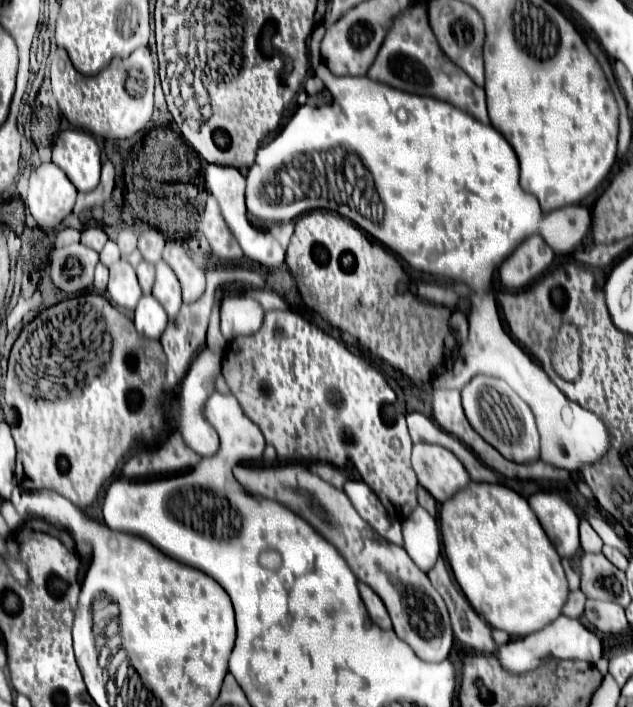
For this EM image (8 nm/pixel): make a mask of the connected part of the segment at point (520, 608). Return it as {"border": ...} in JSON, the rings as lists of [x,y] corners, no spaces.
{"border":[[[468,483],[464,491],[440,505],[440,531],[444,553],[462,593],[494,629],[504,629],[512,637],[526,637],[560,617],[568,599],[568,581],[560,557],[548,541],[528,501],[500,483]]]}

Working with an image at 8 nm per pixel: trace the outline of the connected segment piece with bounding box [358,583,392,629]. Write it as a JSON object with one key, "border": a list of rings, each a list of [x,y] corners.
{"border":[[[358,583],[358,589],[360,589],[360,595],[362,595],[362,601],[368,609],[368,615],[370,619],[382,627],[382,629],[392,629],[392,621],[390,621],[390,615],[382,603],[382,599],[366,585],[366,583]]]}

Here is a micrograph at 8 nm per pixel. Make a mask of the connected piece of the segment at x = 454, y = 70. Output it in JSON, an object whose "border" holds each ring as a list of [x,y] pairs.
{"border":[[[426,1],[410,5],[404,13],[400,13],[394,19],[378,51],[378,57],[368,71],[368,77],[380,83],[386,83],[394,89],[406,91],[406,93],[416,93],[416,95],[426,95],[426,97],[446,101],[458,107],[460,111],[466,111],[468,115],[476,117],[476,121],[490,125],[490,119],[486,113],[484,89],[478,87],[460,67],[456,67],[444,55],[444,51],[440,51],[440,45],[436,43],[436,37],[428,23],[428,3]]]}

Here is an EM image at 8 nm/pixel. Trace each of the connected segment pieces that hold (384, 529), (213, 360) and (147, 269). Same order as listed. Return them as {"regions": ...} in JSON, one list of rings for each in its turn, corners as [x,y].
{"regions":[[[[346,481],[344,483],[344,493],[348,495],[348,499],[352,499],[352,505],[356,507],[358,515],[372,525],[372,529],[382,535],[384,539],[388,539],[390,543],[396,543],[400,547],[404,547],[402,543],[402,531],[398,527],[398,535],[388,535],[392,521],[388,519],[386,509],[382,507],[380,499],[374,495],[374,491],[364,483],[364,481]]],[[[202,349],[198,353],[198,357],[192,361],[190,365],[190,371],[186,373],[184,381],[182,381],[182,391],[180,391],[180,433],[186,441],[186,445],[190,449],[194,449],[198,455],[202,457],[212,457],[216,455],[218,447],[220,447],[220,441],[218,441],[218,433],[212,429],[212,425],[204,419],[202,415],[202,407],[206,403],[206,399],[214,393],[214,381],[216,381],[216,375],[220,373],[220,355],[214,353],[212,349]]],[[[142,261],[136,267],[136,273],[138,273],[138,281],[140,281],[140,287],[142,287],[144,295],[148,295],[152,291],[152,283],[154,283],[154,265]]]]}

